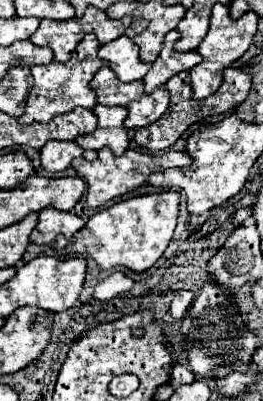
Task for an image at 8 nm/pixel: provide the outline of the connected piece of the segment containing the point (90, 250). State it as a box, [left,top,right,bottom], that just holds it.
[55,191,179,273]

